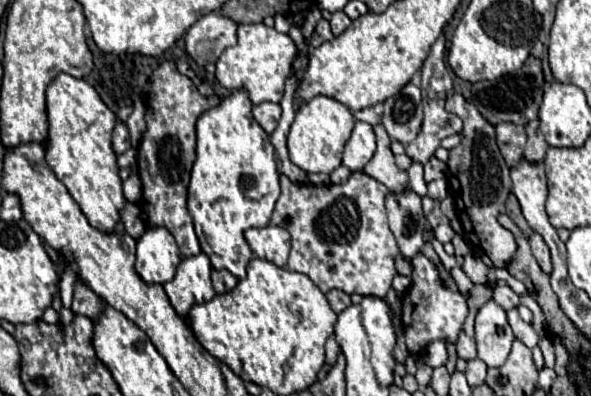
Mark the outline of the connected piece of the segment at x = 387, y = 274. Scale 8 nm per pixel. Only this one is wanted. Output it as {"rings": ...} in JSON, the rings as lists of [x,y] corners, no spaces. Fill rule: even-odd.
{"rings":[[[364,171],[352,173],[350,179],[340,185],[332,183],[322,187],[314,187],[310,183],[294,185],[286,177],[280,177],[280,185],[282,195],[276,203],[270,221],[278,227],[284,227],[292,235],[292,249],[286,269],[308,275],[322,293],[340,289],[348,295],[358,293],[362,297],[386,297],[396,275],[394,259],[398,255],[398,245],[394,241],[394,235],[390,233],[386,217],[386,193],[390,193],[386,185],[374,181]]]}

